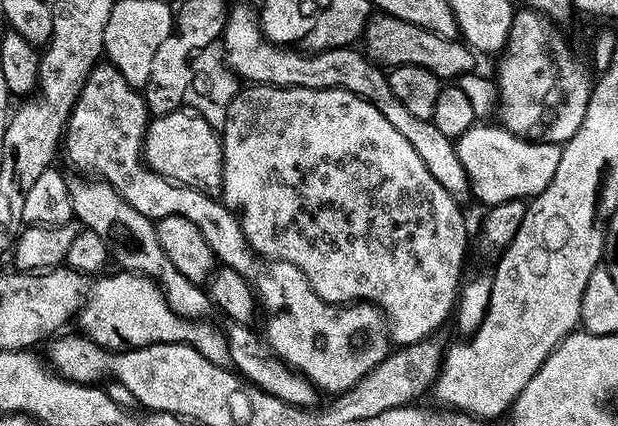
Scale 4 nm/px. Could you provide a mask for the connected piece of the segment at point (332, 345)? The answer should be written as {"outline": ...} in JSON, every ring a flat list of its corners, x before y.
{"outline":[[99,62,88,75,87,81,84,82,80,96,76,100,76,104,72,108,71,116,67,119,65,129,65,148,67,144,67,160,76,168,76,173,90,174,92,177,105,181,109,186,113,186,113,190,117,190,117,194,121,194,121,198,125,198,125,202,129,202,129,206,133,206,133,210,137,210,137,214,145,214,151,220,156,222,164,220,167,216,180,216,181,218,189,218,189,222,193,222,197,226,197,230,201,230,201,234,205,238,205,242,209,242,209,246,213,250,216,261,224,268,232,268,237,270,237,274,241,274,247,279,248,284,255,290,258,303,267,311,267,317,263,320,263,332,261,331,262,339,265,341,272,353,278,359,282,360,288,368,304,376,305,379,310,380,315,385,320,393,335,392,334,394,346,394,358,385,359,380,374,370,377,365,385,359,389,354,389,325,382,312,375,307,371,302,356,302,346,306,340,306,338,303,326,304,323,297,313,290,313,286,309,286,309,282,305,278,305,274,301,270,297,270,297,266,293,266,284,260,266,260,256,256,255,252,249,246,249,242,245,238,245,234,239,226,239,220,235,215,228,210,223,203,221,203,214,195,206,192,199,192,195,188,187,188,184,184,177,184,174,180,166,180,161,174,157,174,152,168,148,168,143,159,143,139,147,133,147,125,149,123,149,113,147,111,147,104,144,100,142,91,134,88,129,82,125,80,119,69,115,68,110,62]]}

